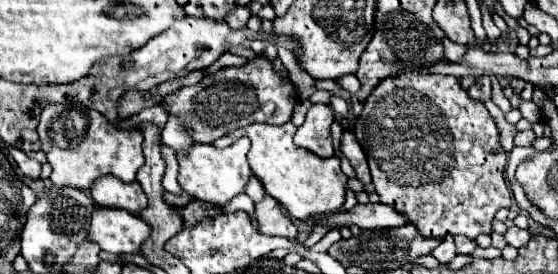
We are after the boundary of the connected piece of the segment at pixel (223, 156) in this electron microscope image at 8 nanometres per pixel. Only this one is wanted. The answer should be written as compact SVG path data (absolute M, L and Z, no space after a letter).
M246 137L236 139L230 147L224 147L224 149L216 149L212 145L204 145L204 143L194 143L188 151L178 155L180 187L198 201L204 201L204 203L210 203L216 207L224 207L226 203L230 203L232 197L244 193L244 189L252 177L252 169L248 167L248 161L246 161L248 149L250 149L250 141Z

